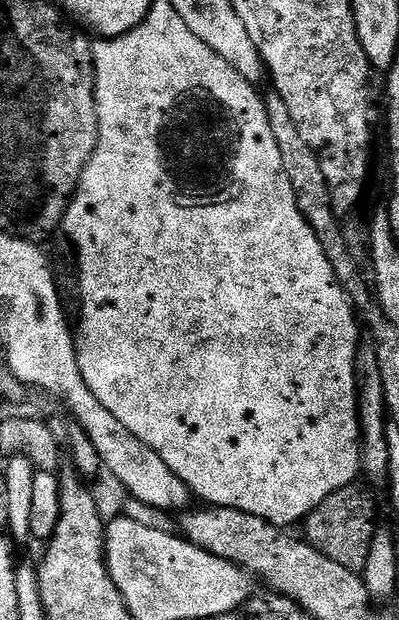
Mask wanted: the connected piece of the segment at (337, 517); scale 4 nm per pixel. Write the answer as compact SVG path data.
M360 483L342 487L308 513L302 527L306 531L305 540L328 559L361 574L365 569L370 543L378 528L377 522L374 523L375 509L376 501L372 498L371 491L363 489Z

